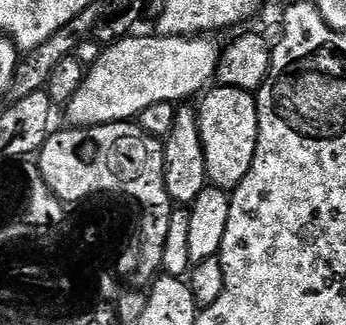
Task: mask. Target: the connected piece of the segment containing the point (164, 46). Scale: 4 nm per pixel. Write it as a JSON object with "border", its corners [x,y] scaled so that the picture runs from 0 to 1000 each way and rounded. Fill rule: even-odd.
{"border":[[[396,114],[350,117],[301,145],[286,178],[249,212],[240,258],[194,329],[202,391],[370,375],[405,357],[413,332],[436,332],[436,320],[532,317],[555,289],[578,292],[618,249],[642,145],[624,142],[613,114]]]}

